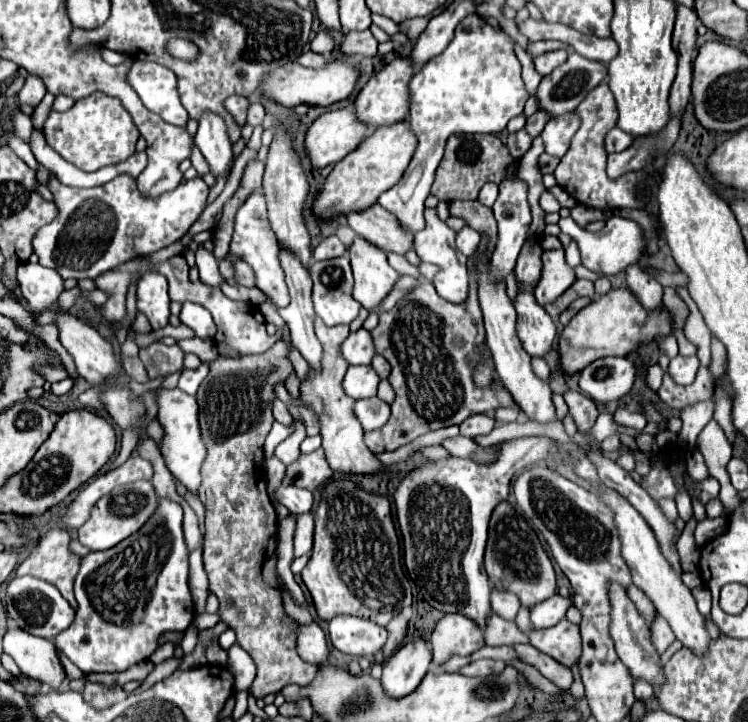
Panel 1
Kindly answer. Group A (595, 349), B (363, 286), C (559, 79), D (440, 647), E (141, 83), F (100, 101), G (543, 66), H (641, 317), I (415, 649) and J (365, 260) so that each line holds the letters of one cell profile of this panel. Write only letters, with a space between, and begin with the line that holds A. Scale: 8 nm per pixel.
A H
B J
C
D
E
F
G
I

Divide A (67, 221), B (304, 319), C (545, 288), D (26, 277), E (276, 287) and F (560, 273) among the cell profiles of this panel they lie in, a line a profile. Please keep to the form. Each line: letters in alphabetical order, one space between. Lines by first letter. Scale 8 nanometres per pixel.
A
B
C F
D
E

